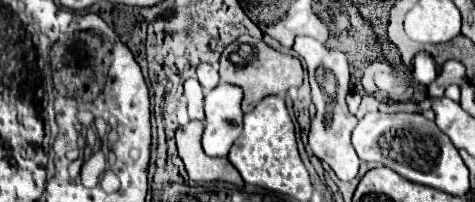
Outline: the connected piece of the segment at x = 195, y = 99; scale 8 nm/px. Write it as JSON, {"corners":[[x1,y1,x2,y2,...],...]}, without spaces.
{"corners":[[187,79,183,87,185,87,187,105,189,105,189,117,191,119,205,119,205,113,203,113,203,93,201,93,199,81,197,79]]}

